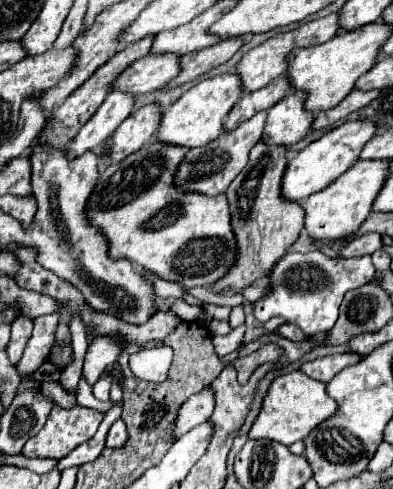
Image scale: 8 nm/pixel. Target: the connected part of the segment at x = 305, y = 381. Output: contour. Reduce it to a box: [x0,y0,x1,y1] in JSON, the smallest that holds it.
[249,370,339,446]

